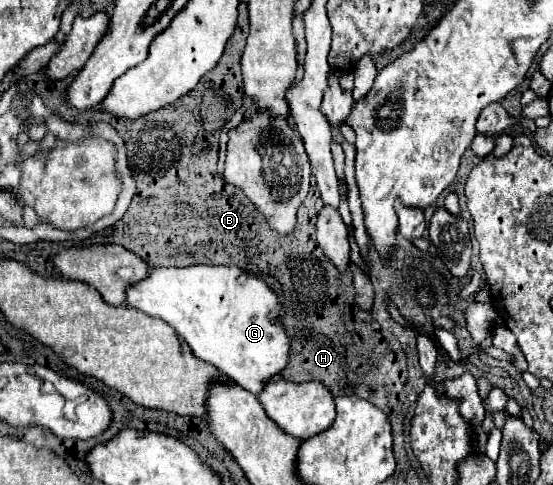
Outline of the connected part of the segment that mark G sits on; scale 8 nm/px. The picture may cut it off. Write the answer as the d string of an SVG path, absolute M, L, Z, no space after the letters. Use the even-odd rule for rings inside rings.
M237 266L153 268L147 278L131 284L125 294L127 306L167 322L199 360L213 364L253 394L259 394L267 378L279 374L289 360L289 338L279 326L283 308L277 296L261 278Z

